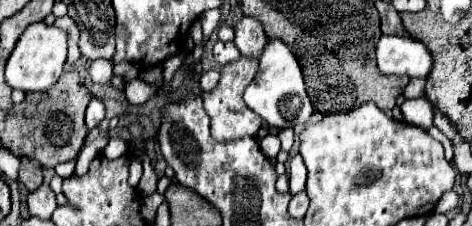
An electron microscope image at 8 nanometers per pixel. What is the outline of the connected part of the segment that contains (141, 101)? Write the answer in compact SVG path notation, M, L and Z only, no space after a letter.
M140 78L134 79L134 83L128 83L124 88L127 101L133 105L145 105L155 93L159 85L155 83L145 83Z

